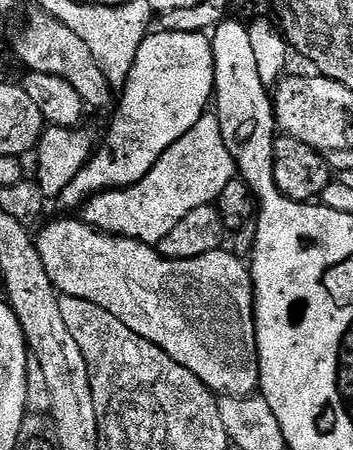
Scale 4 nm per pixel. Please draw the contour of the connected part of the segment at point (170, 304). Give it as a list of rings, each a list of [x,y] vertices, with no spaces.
[[[81,219],[54,221],[37,230],[36,240],[44,271],[52,279],[55,289],[64,297],[88,299],[96,307],[104,307],[124,327],[136,331],[144,339],[156,343],[176,363],[188,367],[192,375],[202,380],[216,395],[247,398],[259,392],[258,346],[254,322],[254,279],[251,270],[234,253],[225,248],[200,255],[187,261],[173,261],[163,257],[157,248],[131,237],[113,237],[93,229]]]

